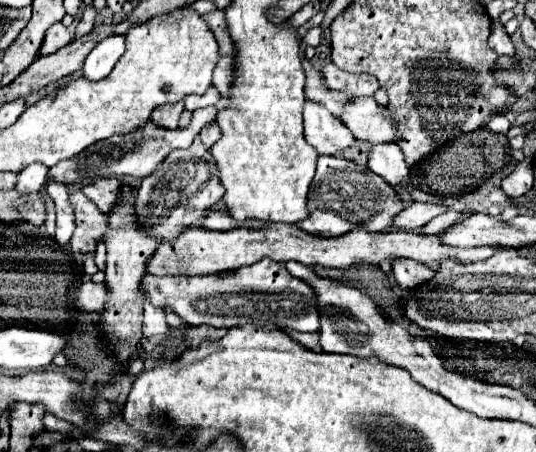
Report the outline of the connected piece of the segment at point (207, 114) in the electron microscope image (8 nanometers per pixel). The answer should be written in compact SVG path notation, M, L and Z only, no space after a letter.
M221 98L217 104L207 106L207 108L199 108L193 112L191 124L185 128L177 128L177 130L163 130L157 128L151 120L143 126L137 128L137 132L129 132L129 134L121 134L121 136L111 136L109 140L101 140L101 144L93 144L93 148L87 148L85 152L81 152L81 156L75 156L73 160L63 160L59 164L55 164L53 168L49 168L47 172L47 182L61 182L61 184L79 184L85 180L85 176L89 178L111 178L111 176L135 176L135 178L145 178L151 172L155 172L155 168L165 160L165 156L177 148L189 148L195 140L195 136L207 126L217 122L217 112L231 108L229 100Z

